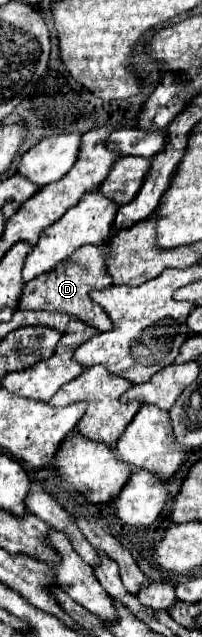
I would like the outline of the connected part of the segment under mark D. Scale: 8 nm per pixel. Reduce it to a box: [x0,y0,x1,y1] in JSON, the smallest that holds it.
[19,245,113,331]

